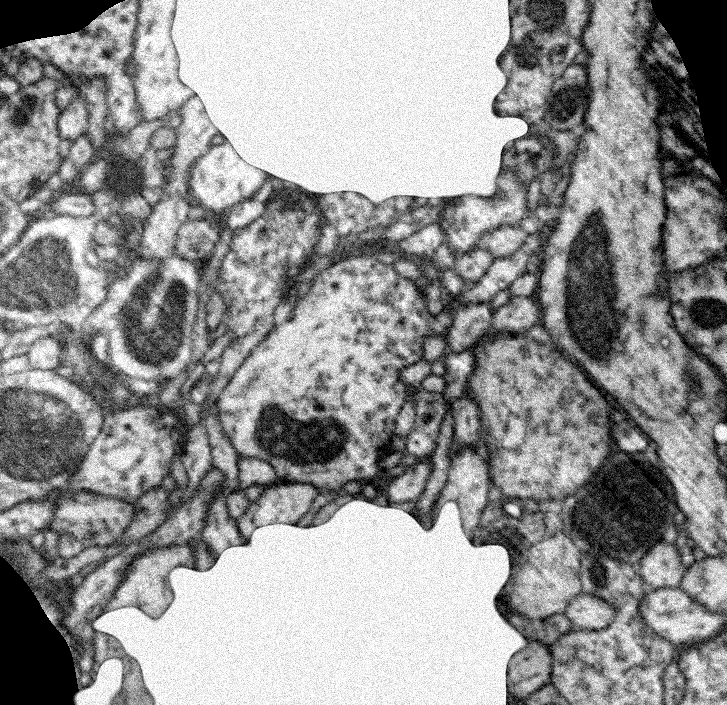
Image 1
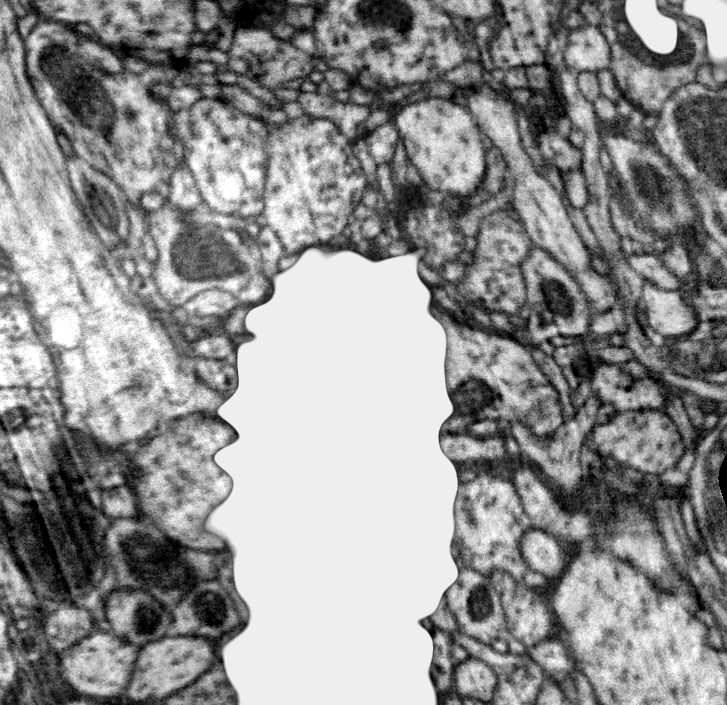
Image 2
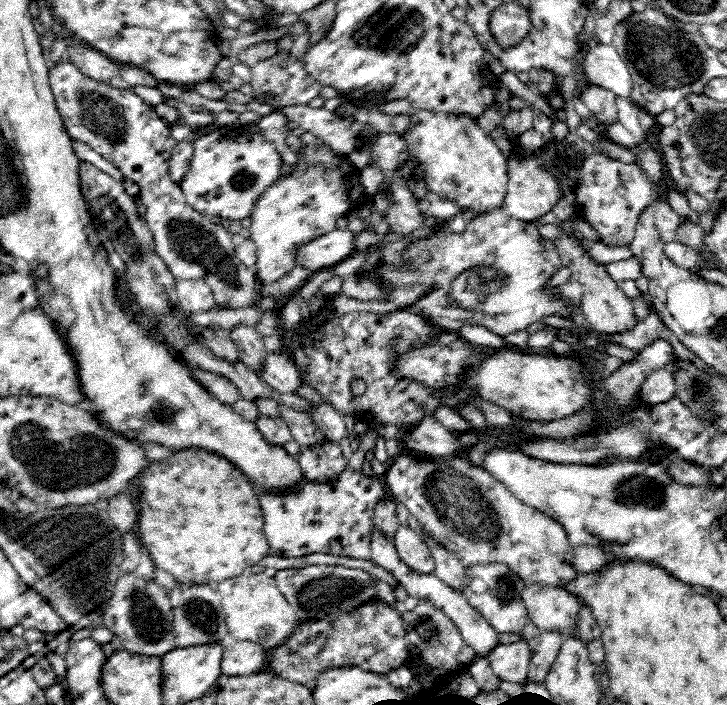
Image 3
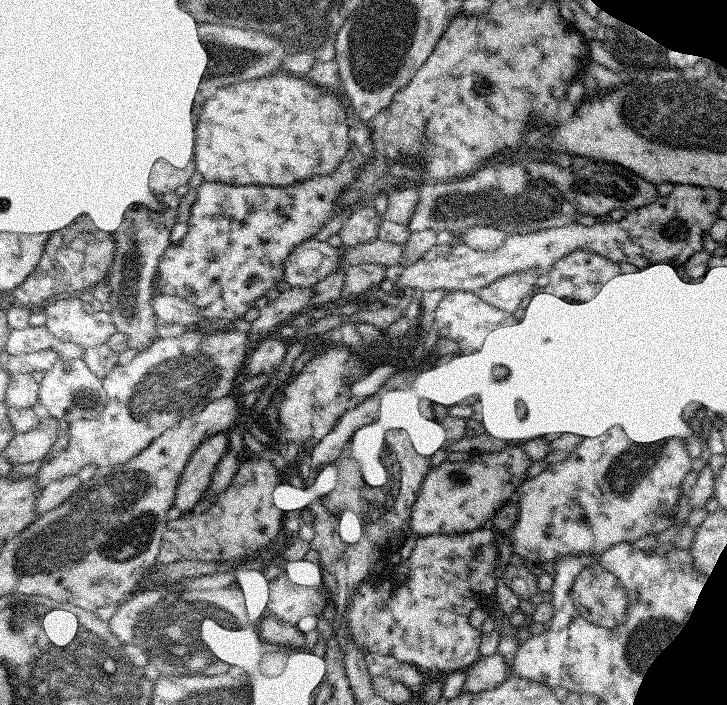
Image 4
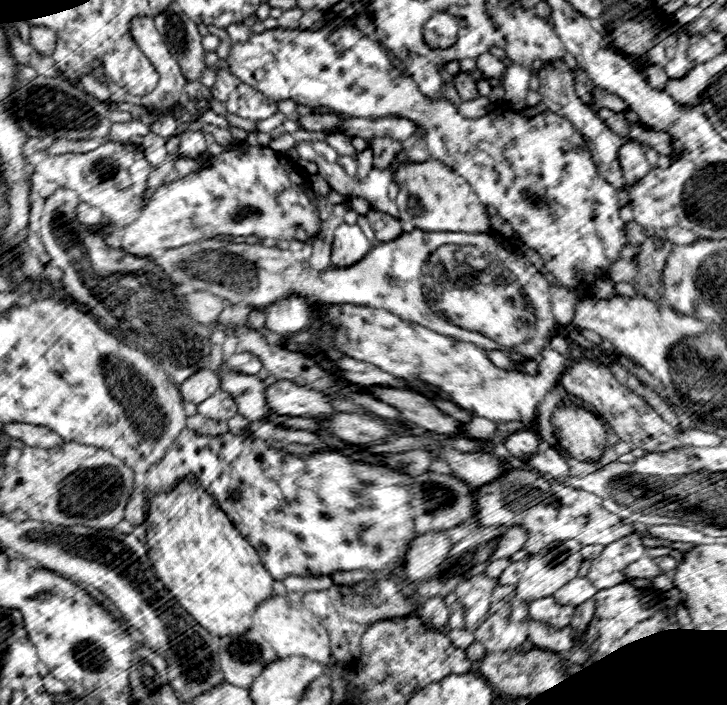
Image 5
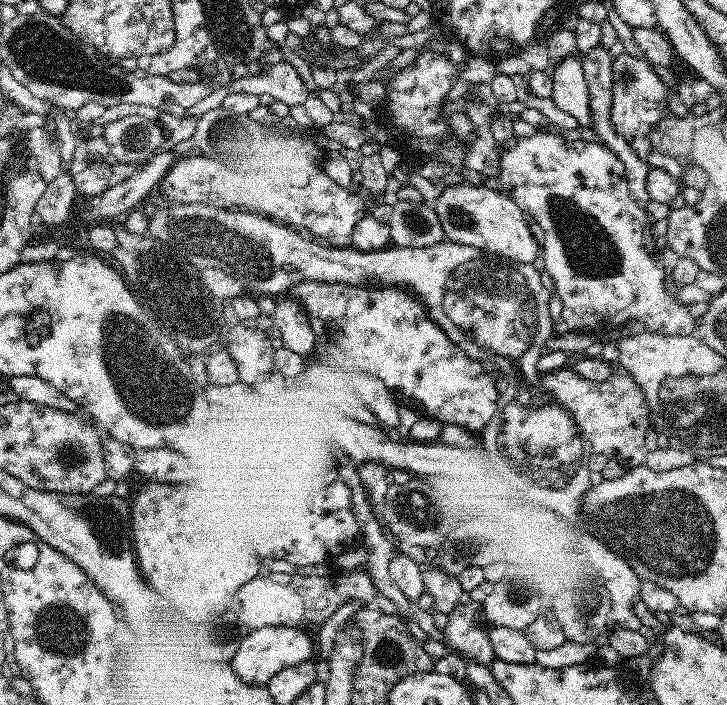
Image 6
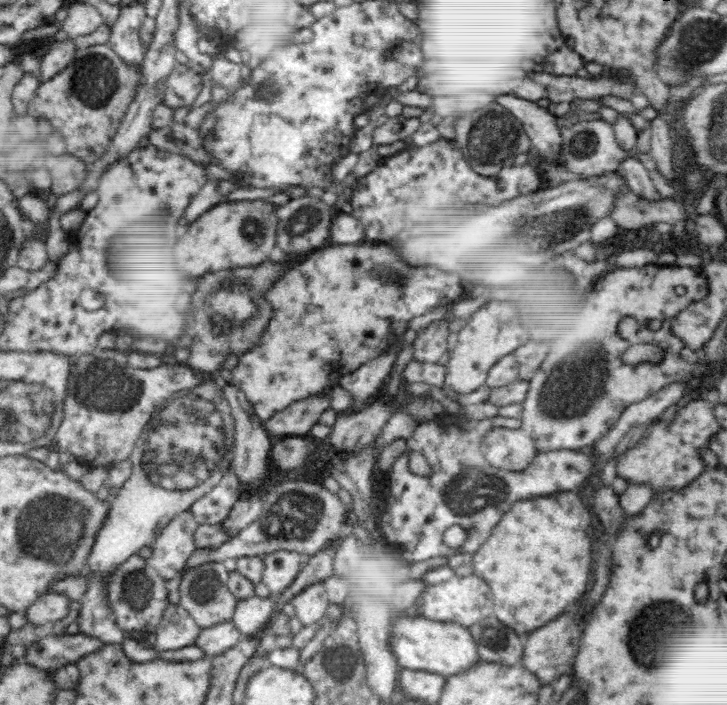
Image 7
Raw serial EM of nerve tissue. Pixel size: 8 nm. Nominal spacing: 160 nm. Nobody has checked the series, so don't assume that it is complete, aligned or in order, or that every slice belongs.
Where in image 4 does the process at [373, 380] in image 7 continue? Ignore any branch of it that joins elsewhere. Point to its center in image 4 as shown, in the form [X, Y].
[268, 354]

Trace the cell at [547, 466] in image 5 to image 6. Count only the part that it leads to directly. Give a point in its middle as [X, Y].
[360, 442]

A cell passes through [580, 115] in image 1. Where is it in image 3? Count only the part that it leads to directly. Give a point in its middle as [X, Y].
[148, 278]

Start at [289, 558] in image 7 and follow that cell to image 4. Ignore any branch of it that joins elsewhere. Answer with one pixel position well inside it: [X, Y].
[66, 321]

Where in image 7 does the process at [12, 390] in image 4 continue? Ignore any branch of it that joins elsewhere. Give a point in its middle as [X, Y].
[176, 630]

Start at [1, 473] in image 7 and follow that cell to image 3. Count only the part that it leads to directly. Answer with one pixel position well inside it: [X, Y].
[628, 506]

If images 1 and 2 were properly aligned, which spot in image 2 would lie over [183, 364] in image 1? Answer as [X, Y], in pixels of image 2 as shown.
[539, 313]

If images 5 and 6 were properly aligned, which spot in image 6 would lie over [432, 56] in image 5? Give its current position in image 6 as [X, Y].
[478, 70]

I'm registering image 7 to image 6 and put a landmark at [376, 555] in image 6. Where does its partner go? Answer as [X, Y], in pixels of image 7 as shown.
[350, 555]

